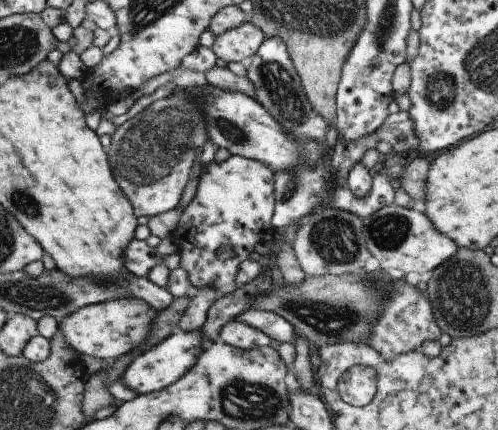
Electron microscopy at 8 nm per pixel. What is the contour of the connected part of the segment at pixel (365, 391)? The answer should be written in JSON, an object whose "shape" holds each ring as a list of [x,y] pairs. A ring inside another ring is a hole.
{"shape":[[[358,364],[338,378],[340,398],[352,406],[366,406],[376,392],[377,374],[374,368]]]}

